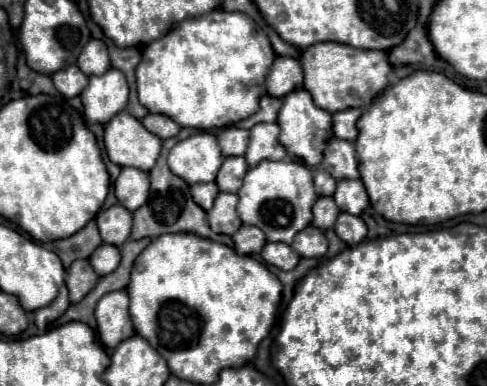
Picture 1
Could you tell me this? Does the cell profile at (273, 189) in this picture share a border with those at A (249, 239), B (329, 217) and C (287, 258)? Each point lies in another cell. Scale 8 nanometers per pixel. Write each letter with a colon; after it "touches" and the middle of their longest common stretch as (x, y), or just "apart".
A: touches (259, 228)
B: touches (311, 209)
C: touches (279, 241)

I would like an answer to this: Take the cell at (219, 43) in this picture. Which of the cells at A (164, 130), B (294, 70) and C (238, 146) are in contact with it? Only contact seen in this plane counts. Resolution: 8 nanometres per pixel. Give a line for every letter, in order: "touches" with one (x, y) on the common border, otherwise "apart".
A: touches (167, 116)
B: touches (267, 75)
C: touches (224, 126)

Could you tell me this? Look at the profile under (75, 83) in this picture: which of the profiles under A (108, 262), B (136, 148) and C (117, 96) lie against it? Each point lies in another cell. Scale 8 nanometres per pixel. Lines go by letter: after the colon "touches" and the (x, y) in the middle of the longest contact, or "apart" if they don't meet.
A: apart
B: apart
C: touches (85, 87)

